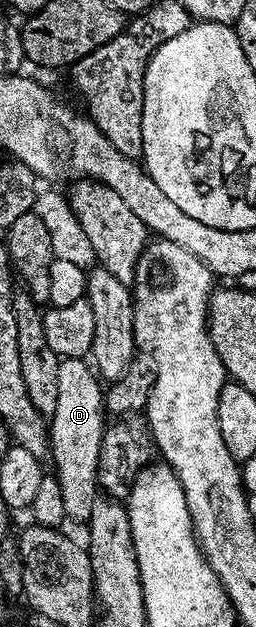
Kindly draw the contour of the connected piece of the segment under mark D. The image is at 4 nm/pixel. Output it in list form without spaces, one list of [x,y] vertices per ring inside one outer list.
[[[84,358],[62,359],[59,397],[55,400],[55,413],[48,424],[51,463],[57,466],[55,476],[62,489],[63,509],[70,520],[81,524],[89,520],[91,505],[95,505],[99,497],[97,466],[100,443],[107,426],[103,387],[100,385],[94,368]]]

